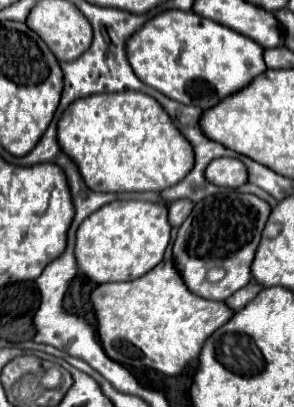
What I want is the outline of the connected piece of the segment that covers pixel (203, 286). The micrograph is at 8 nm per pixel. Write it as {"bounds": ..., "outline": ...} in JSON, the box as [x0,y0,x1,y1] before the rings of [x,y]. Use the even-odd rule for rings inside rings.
{"bounds":[172,187,270,301],"outline":[[[216,187],[216,193],[208,193],[204,201],[194,203],[192,213],[180,225],[172,245],[174,265],[182,275],[186,287],[204,299],[226,301],[232,293],[248,285],[250,265],[268,215],[270,207],[266,201],[258,199],[256,195],[238,193],[226,187]],[[212,267],[226,269],[226,277],[218,283],[208,283],[206,273]]]}

